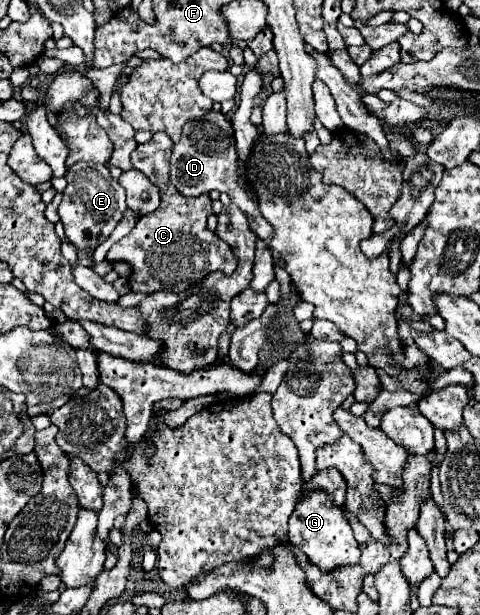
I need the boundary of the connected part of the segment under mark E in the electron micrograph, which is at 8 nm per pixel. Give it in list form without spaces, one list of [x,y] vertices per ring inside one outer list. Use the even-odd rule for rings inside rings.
[[[84,162],[74,164],[66,174],[66,180],[68,186],[62,192],[62,202],[58,206],[58,216],[64,224],[66,238],[78,250],[94,252],[96,246],[102,244],[112,234],[116,224],[122,220],[122,214],[126,210],[124,188],[110,176],[108,168]]]

